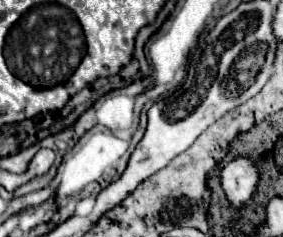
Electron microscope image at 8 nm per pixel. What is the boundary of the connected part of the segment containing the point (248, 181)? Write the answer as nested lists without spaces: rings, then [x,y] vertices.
[[[239,157],[221,171],[221,185],[233,207],[241,207],[243,203],[247,203],[253,197],[257,183],[259,169],[249,157]]]

